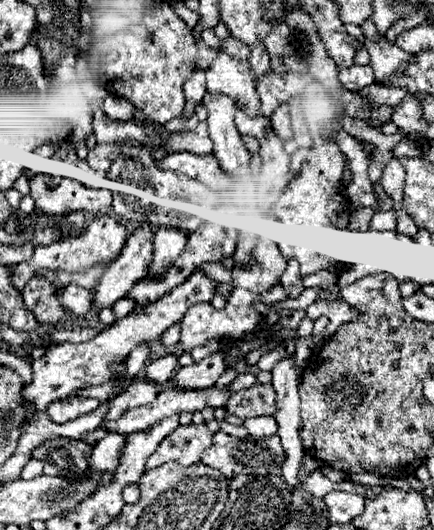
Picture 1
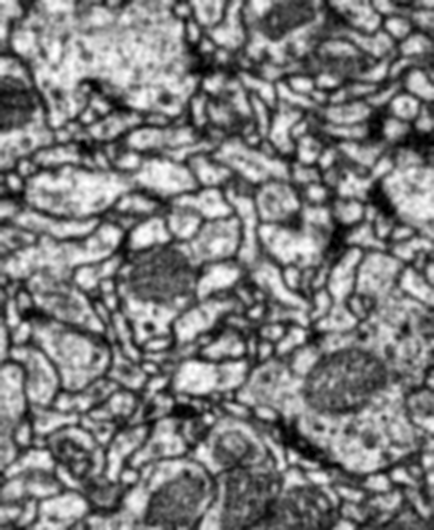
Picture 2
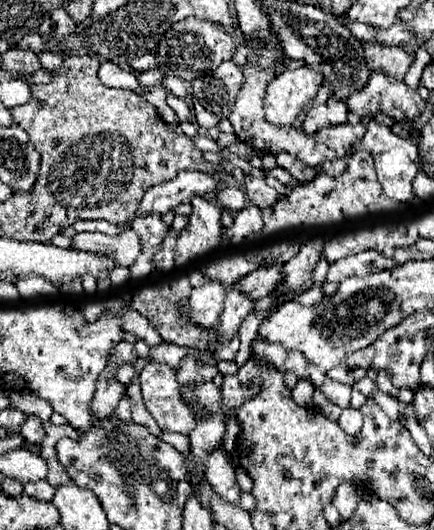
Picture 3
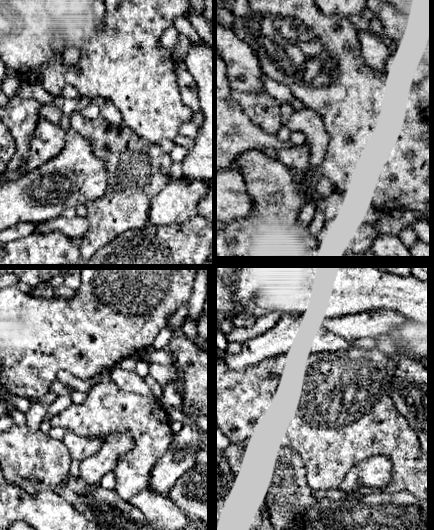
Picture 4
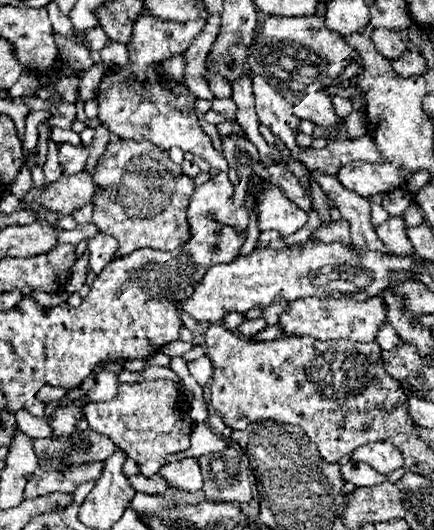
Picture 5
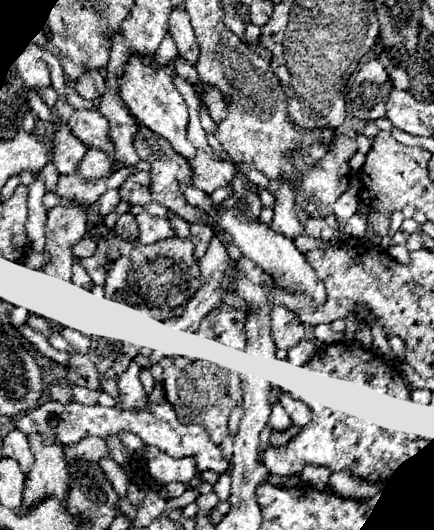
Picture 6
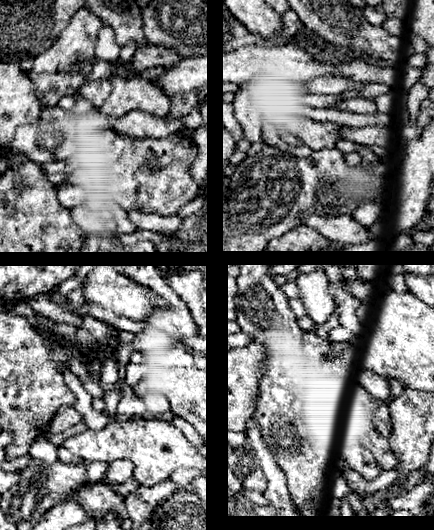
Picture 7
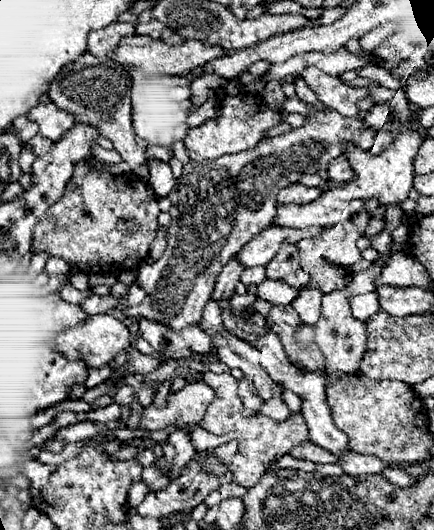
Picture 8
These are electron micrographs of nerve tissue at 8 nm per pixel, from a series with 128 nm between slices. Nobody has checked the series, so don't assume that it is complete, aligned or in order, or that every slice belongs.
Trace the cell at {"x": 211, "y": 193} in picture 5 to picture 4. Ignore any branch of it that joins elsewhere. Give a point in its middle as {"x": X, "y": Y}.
{"x": 176, "y": 203}

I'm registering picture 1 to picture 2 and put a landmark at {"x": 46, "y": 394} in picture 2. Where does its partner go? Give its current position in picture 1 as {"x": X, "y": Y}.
{"x": 45, "y": 410}

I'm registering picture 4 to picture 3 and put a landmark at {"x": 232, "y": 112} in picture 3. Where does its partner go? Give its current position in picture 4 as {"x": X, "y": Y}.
{"x": 176, "y": 433}

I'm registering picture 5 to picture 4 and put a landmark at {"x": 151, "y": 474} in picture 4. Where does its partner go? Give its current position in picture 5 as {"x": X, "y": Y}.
{"x": 180, "y": 462}

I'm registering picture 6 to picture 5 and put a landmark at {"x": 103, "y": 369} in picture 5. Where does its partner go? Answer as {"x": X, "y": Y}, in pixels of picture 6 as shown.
{"x": 391, "y": 246}

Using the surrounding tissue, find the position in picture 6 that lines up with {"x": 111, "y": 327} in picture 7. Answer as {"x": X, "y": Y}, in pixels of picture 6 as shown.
{"x": 340, "y": 279}

